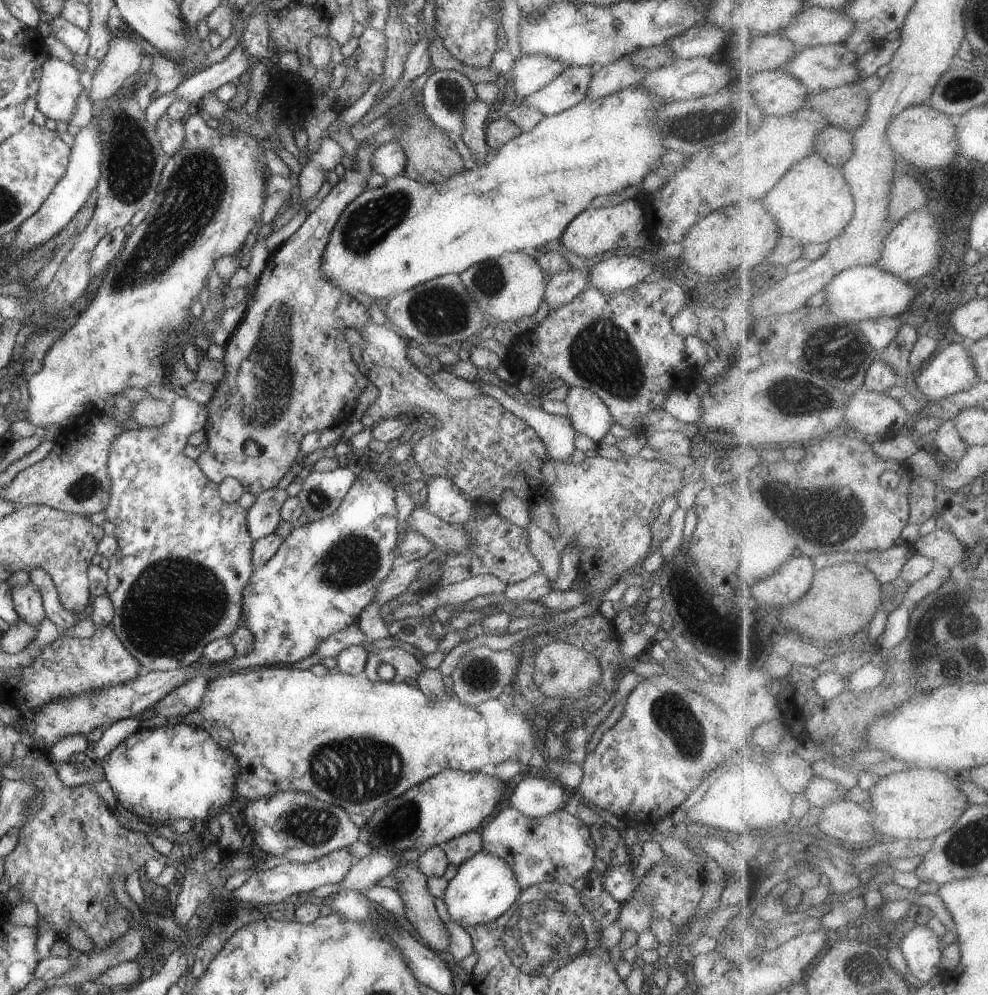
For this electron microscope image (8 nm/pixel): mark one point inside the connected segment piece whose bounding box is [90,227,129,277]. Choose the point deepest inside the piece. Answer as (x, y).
(105, 251)

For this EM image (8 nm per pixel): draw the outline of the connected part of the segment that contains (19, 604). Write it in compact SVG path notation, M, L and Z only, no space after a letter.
M29 580L27 584L11 588L11 595L18 616L26 624L38 629L45 618L40 591Z

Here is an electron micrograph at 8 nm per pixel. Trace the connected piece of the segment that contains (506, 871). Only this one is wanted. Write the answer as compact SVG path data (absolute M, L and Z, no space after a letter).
M480 849L458 867L455 878L447 884L443 900L451 920L466 928L496 920L516 902L522 891L512 867L498 855Z

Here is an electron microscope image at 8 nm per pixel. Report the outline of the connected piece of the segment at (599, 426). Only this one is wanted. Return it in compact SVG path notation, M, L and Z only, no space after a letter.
M569 387L565 398L567 417L577 434L584 434L599 444L615 423L609 408L594 392L582 387Z

